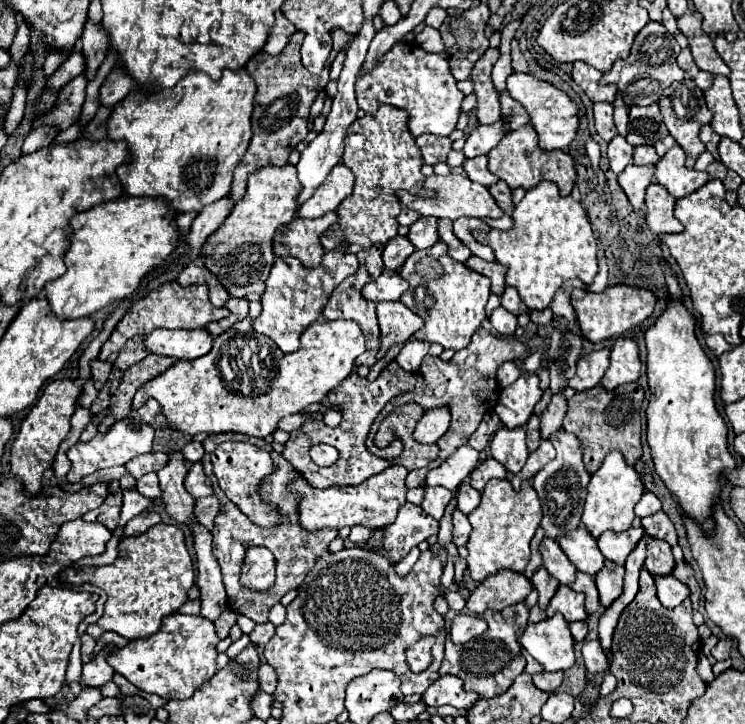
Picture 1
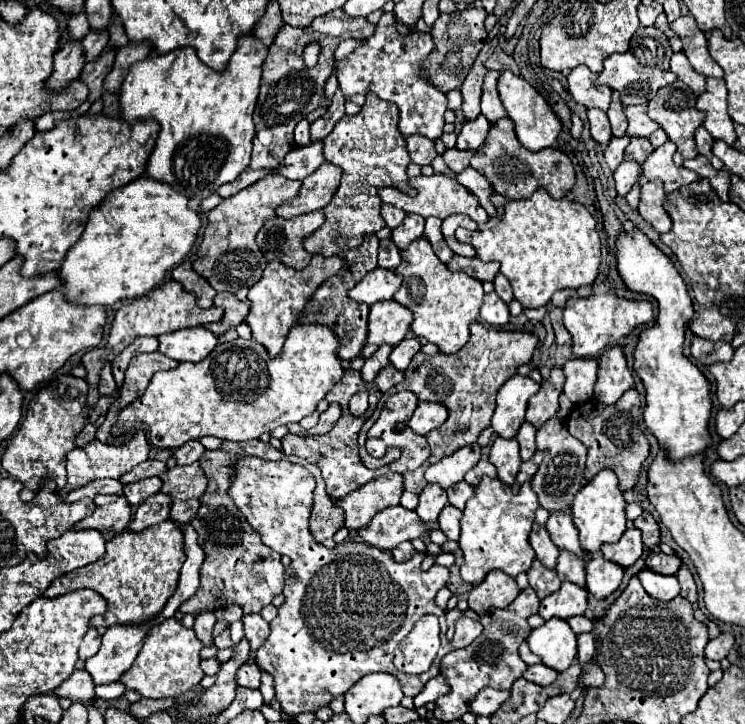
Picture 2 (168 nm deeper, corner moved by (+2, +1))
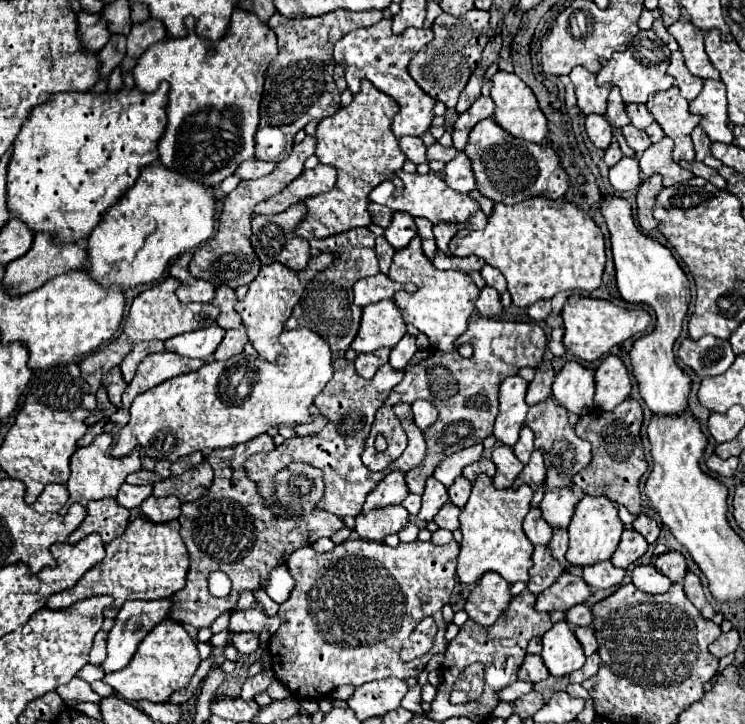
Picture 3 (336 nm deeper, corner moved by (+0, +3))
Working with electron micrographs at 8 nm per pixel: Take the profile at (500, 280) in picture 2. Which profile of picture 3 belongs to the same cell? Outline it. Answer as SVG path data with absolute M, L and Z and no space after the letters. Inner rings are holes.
M486 264L486 266L480 270L480 274L484 276L484 280L486 280L488 286L496 288L500 294L506 292L506 278L504 278L504 274L502 274L500 270L496 270L496 268L492 268L490 264Z

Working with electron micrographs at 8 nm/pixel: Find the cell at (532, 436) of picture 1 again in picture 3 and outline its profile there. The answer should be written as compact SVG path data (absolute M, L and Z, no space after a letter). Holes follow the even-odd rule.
M522 426L520 440L514 444L514 454L522 464L528 464L532 450L534 450L534 432L528 430L528 426Z

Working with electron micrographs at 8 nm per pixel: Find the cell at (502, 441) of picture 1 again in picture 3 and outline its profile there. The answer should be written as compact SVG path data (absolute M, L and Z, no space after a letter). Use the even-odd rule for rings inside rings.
M502 444L496 446L492 452L492 462L496 464L496 476L494 476L494 486L496 488L510 488L516 480L516 476L522 472L522 464L514 456L512 448Z

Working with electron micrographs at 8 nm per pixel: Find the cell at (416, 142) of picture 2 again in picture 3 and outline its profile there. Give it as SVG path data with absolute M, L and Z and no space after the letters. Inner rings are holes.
M404 136L404 138L400 138L400 148L406 154L406 158L412 160L414 164L428 162L426 146L424 146L424 142L418 136Z

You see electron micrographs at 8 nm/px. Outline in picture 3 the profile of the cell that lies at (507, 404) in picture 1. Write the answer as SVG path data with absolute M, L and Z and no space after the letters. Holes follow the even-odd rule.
M510 376L500 384L500 412L494 422L494 436L514 446L518 440L518 432L526 420L528 404L524 402L528 382L522 376Z

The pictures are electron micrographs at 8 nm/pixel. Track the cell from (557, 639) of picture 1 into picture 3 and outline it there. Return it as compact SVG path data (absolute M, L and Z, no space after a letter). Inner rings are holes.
M566 620L556 622L542 636L542 660L552 676L566 676L578 670L586 656L580 650L580 642Z

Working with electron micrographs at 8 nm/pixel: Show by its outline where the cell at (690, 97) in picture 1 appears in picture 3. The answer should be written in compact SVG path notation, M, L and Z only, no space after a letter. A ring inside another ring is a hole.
M676 86L652 94L646 102L654 120L662 126L666 136L674 140L674 162L680 160L694 160L694 146L692 146L692 130L700 124L700 116L690 114L688 100L680 96Z

